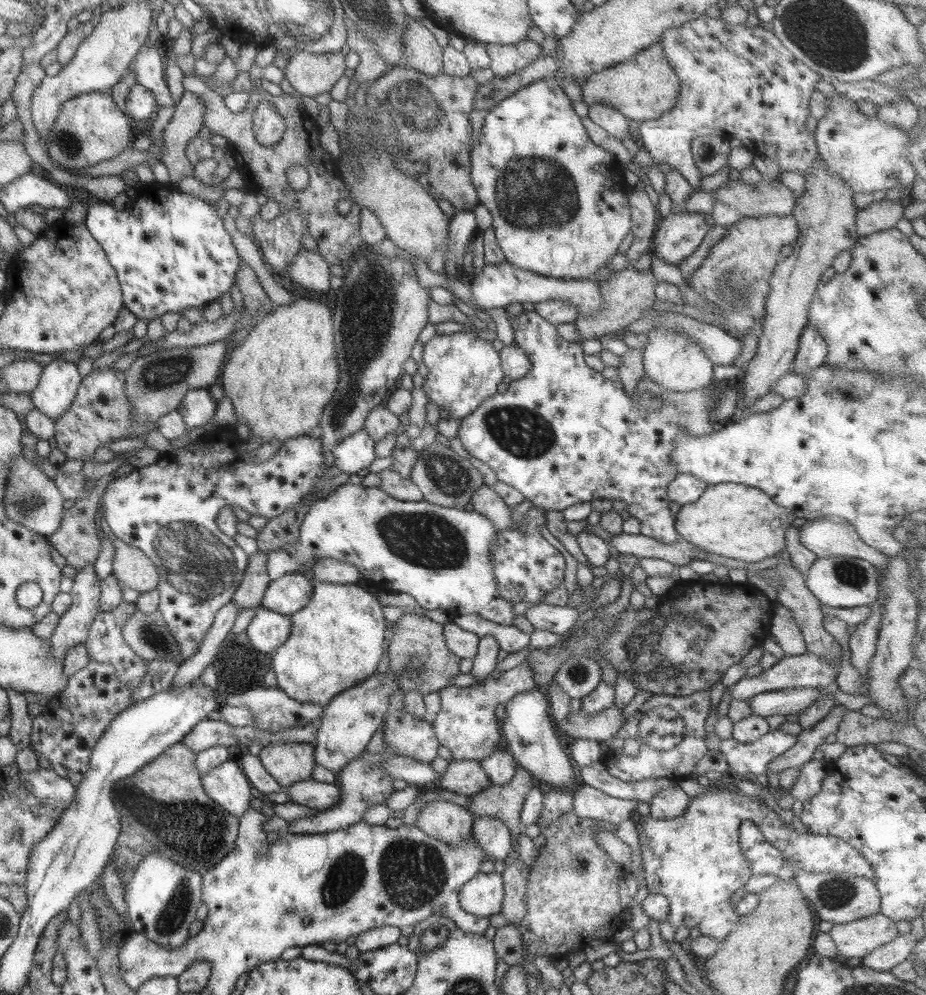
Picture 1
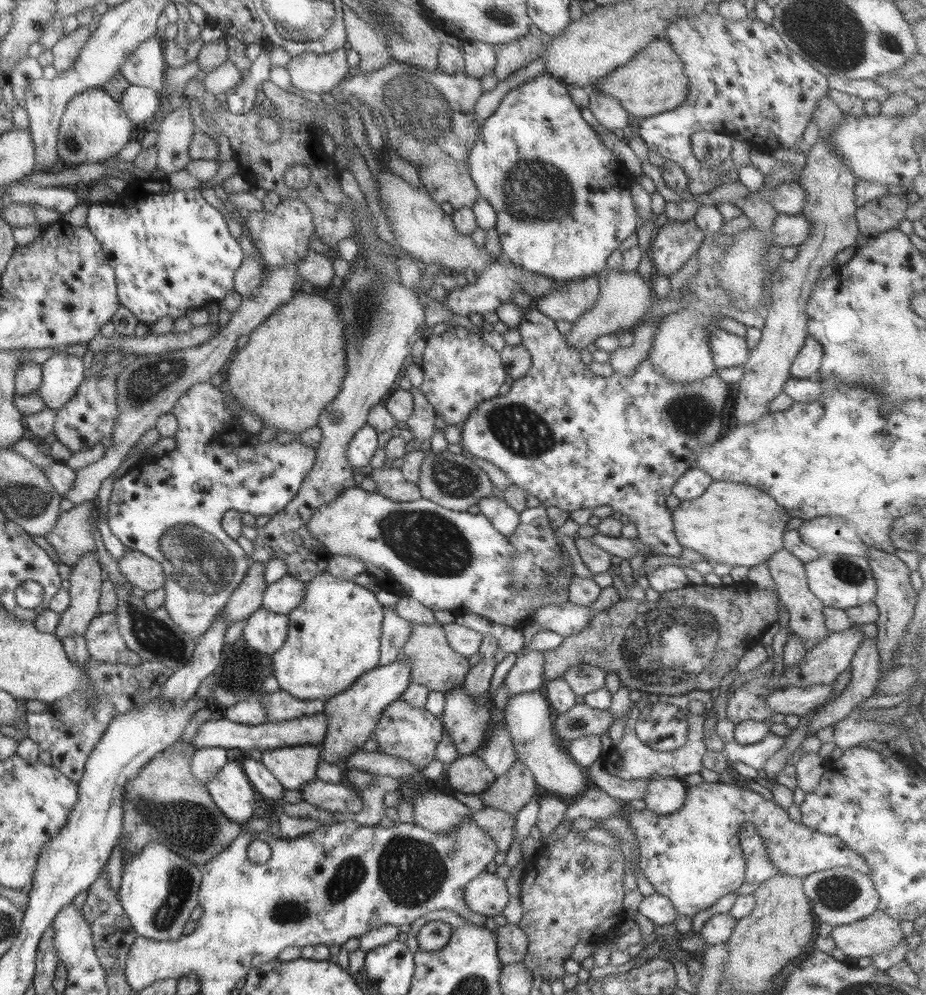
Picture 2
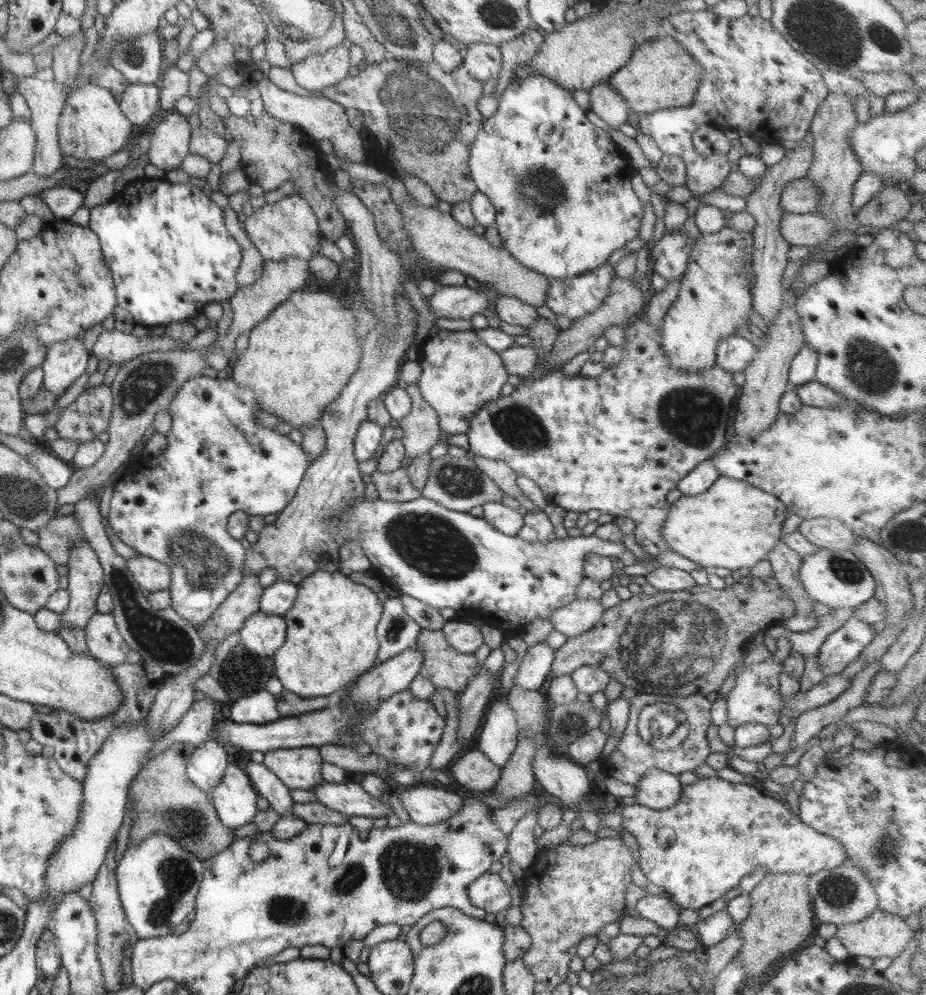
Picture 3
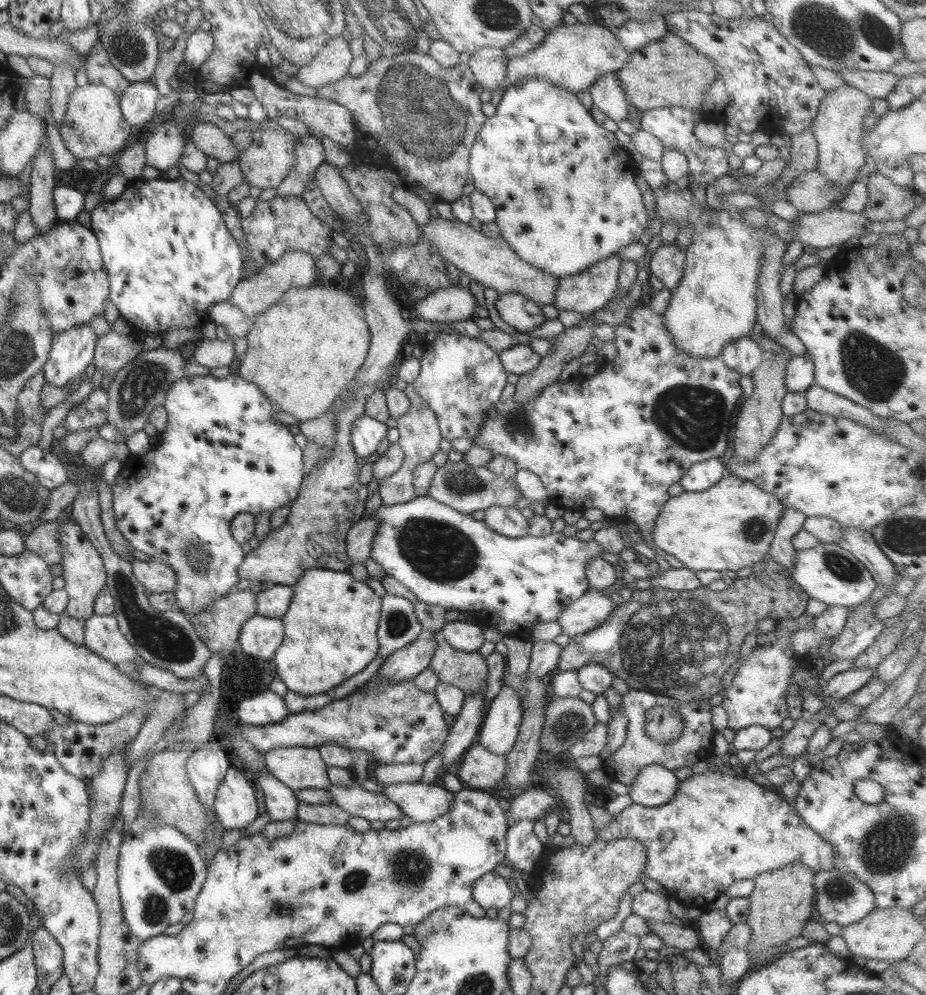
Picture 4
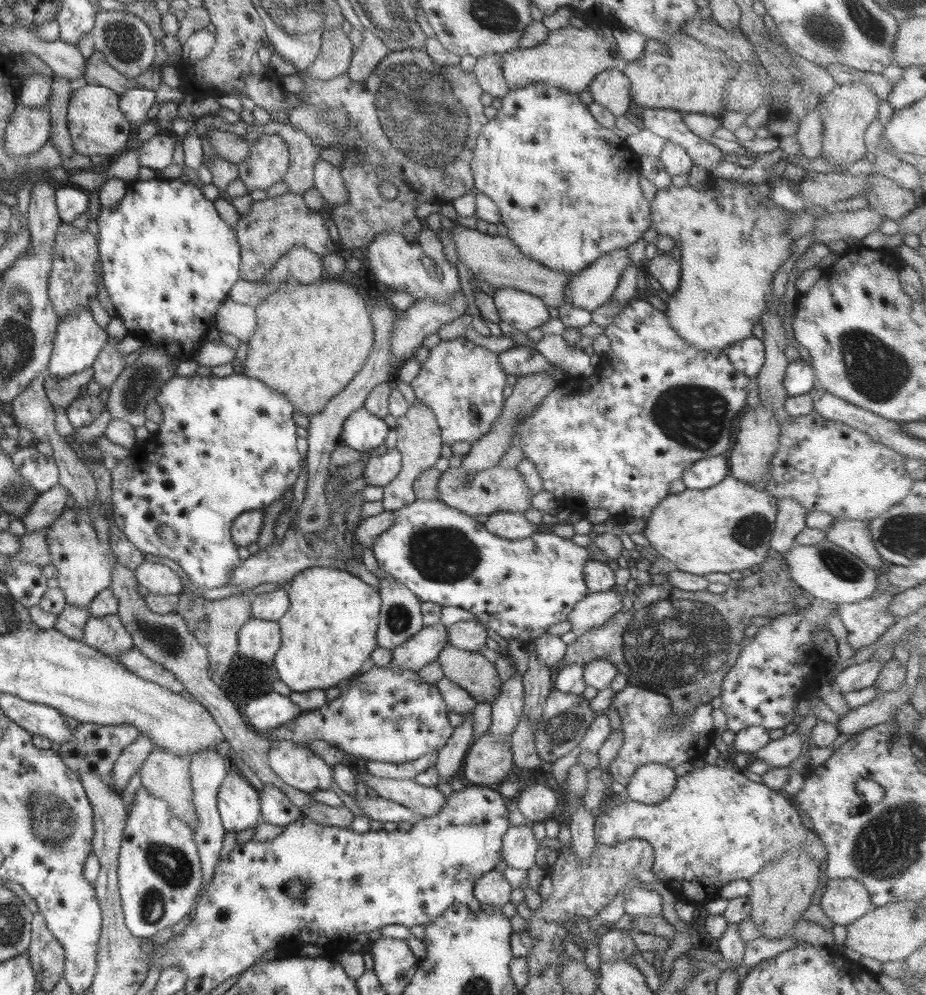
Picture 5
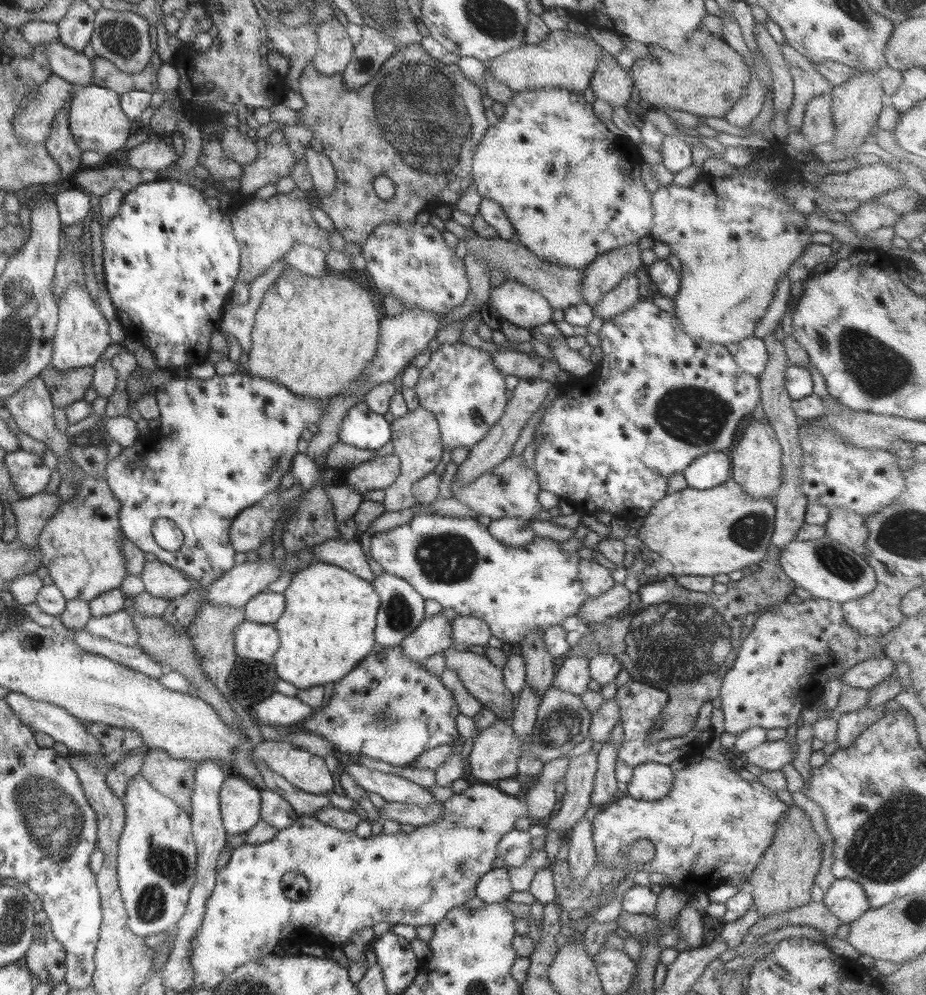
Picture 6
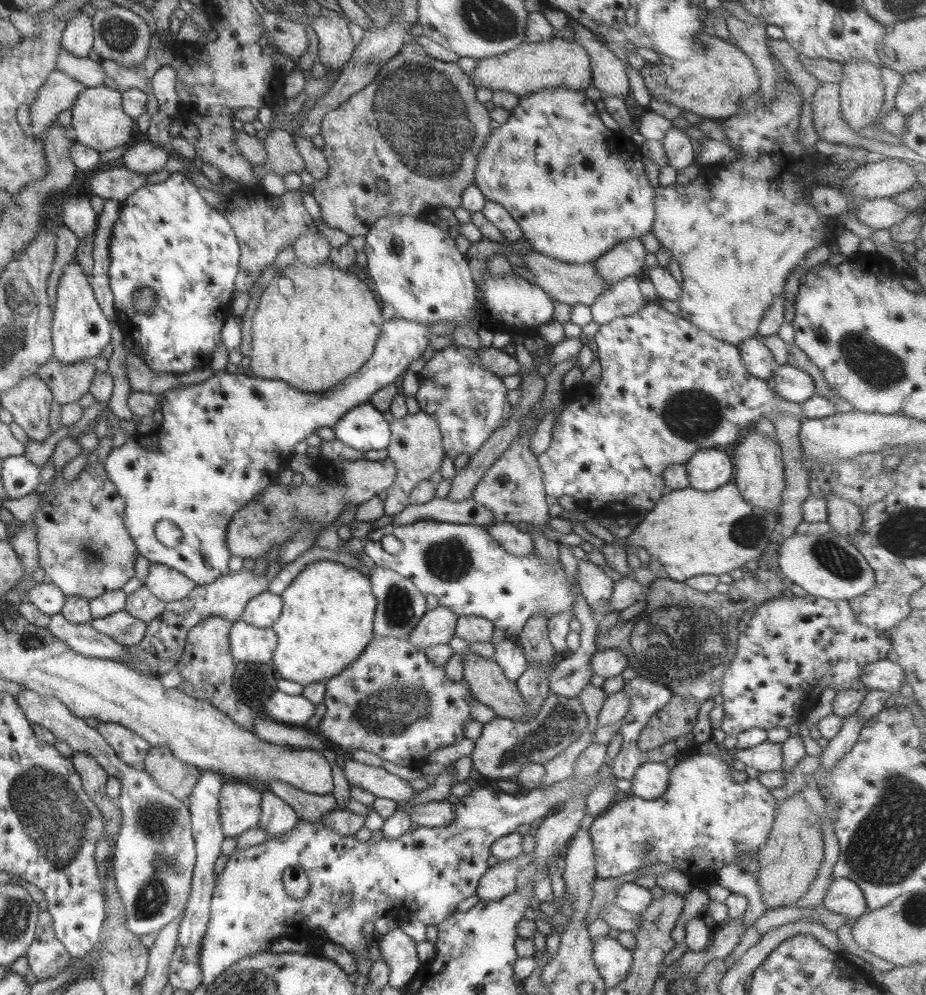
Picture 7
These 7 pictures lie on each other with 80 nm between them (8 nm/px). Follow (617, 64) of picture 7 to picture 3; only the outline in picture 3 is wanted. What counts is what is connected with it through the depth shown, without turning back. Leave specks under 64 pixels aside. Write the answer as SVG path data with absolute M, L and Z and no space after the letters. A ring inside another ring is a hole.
M603 80L600 84L589 90L589 110L600 116L610 127L620 127L626 124L629 104L613 89L609 80Z

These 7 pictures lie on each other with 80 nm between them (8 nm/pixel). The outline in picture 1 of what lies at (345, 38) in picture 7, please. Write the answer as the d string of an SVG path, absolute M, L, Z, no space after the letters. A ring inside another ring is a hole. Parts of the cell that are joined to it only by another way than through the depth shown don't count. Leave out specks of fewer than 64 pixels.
M297 51L283 71L296 92L314 98L330 92L336 81L344 76L346 68L345 54L341 51L332 54Z

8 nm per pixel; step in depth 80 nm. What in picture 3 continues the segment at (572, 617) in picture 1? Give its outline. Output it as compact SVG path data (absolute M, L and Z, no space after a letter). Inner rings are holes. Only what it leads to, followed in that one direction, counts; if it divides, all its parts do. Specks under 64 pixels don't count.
M577 599L567 606L554 610L548 620L556 631L570 638L584 634L594 627L604 612L606 609L602 607L600 599Z

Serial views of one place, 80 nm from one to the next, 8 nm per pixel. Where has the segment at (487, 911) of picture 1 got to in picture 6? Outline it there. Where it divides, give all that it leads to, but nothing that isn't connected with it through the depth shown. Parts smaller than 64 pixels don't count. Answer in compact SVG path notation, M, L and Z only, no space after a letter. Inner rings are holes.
M508 867L496 868L484 874L476 886L475 896L485 904L500 904L508 901L513 887L508 877Z

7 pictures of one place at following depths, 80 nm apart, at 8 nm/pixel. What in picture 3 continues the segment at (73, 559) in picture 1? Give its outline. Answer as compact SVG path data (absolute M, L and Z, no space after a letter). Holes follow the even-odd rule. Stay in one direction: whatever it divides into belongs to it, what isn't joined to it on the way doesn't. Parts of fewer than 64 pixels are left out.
M57 515L40 530L36 530L40 538L38 547L41 547L49 557L59 565L69 563L71 546L77 540L83 540L85 534L79 520L71 515Z

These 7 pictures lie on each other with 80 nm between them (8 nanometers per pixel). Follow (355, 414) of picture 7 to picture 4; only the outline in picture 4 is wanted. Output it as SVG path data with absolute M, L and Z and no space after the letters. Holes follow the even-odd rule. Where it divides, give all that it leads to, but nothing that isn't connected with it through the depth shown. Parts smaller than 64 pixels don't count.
M366 414L357 418L351 434L351 445L357 457L366 458L374 454L382 438L386 438L388 428L385 423Z

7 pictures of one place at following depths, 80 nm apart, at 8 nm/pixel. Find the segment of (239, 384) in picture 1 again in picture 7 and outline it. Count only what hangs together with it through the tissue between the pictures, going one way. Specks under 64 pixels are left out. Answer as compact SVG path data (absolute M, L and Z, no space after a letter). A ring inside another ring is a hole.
M301 260L278 271L264 288L252 315L252 351L250 370L254 376L286 382L290 387L308 393L326 393L358 372L374 354L382 332L382 310L376 294L357 275L331 262L306 266Z

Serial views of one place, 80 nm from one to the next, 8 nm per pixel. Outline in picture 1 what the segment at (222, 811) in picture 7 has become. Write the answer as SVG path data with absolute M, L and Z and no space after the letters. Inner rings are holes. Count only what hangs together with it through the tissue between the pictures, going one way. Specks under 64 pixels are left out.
M231 759L201 775L201 785L218 806L236 818L244 815L250 796L256 793L241 766Z

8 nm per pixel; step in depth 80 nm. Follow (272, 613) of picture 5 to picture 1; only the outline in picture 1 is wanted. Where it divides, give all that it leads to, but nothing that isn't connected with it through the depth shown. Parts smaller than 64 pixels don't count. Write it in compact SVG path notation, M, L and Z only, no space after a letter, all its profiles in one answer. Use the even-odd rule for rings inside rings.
M298 572L269 582L262 607L282 615L292 615L310 603L313 583Z

